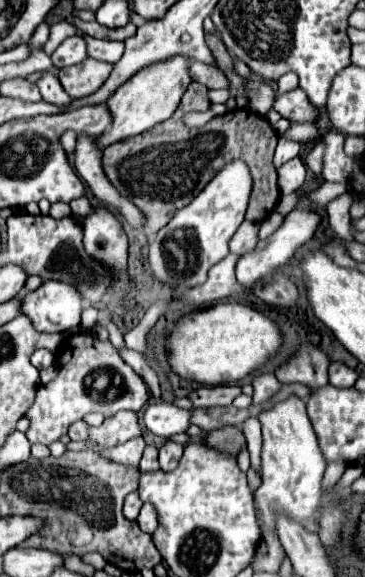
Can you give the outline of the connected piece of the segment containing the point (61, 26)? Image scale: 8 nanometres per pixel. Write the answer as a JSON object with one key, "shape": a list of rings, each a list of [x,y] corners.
{"shape":[[[57,22],[55,24],[55,28],[51,28],[51,34],[49,34],[49,40],[45,42],[45,52],[47,54],[51,54],[57,46],[59,46],[59,42],[61,40],[65,40],[67,36],[73,36],[73,34],[77,34],[77,28],[71,24],[71,22]]]}

